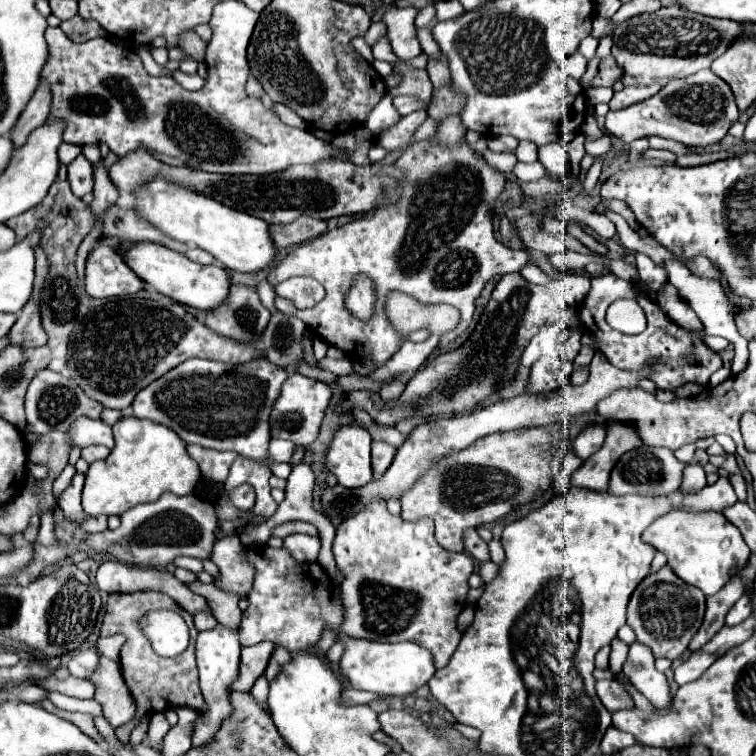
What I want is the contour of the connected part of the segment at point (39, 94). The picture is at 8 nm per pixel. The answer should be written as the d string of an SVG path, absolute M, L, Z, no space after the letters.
M44 80L44 82L40 82L40 86L38 86L34 98L28 102L26 110L22 112L18 124L10 132L10 138L16 148L26 142L28 134L34 128L38 128L42 122L46 122L48 112L50 112L50 84Z

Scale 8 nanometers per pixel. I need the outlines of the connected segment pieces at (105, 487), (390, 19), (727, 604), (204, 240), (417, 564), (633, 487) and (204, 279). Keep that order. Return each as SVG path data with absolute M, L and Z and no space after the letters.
M123 415L114 424L114 440L116 446L110 456L90 464L86 472L82 506L88 516L120 516L136 504L156 502L164 492L186 496L192 494L200 482L198 464L188 456L186 444L166 426Z
M388 8L382 18L388 26L388 40L394 48L394 54L402 60L412 60L422 52L414 26L418 12L418 8Z
M730 582L730 586L724 586L718 594L706 598L706 618L702 622L702 630L694 636L694 642L690 642L690 652L702 648L708 640L712 640L720 628L724 626L726 612L734 606L734 602L742 596L742 582Z
M154 178L136 192L136 210L142 218L150 220L156 228L168 236L210 252L228 270L256 274L268 268L276 258L276 246L270 238L270 224L234 208L222 206L202 194L186 190L178 184L170 184L164 178Z
M372 502L362 514L346 518L340 524L334 538L334 558L344 572L344 582L340 584L346 608L342 624L344 634L376 642L416 642L430 650L436 668L444 668L450 662L462 636L456 628L456 618L466 606L468 576L472 574L474 562L464 552L442 548L434 538L434 522L430 522L430 518L404 522L400 516L392 516L384 502Z
M640 446L636 450L626 452L618 464L612 470L610 478L610 492L616 496L624 494L670 494L682 486L682 470L686 468L686 462L680 462L672 450L656 448L656 446Z
M140 242L134 244L128 250L120 250L124 260L128 262L128 266L152 288L156 288L160 294L198 308L198 310L214 310L218 308L222 302L226 302L228 292L230 292L230 274L226 268L220 266L204 266L198 262L188 260L184 254L174 252L166 246L160 244L152 244L152 242Z

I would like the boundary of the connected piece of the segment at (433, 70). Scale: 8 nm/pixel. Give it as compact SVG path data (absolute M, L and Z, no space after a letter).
M442 56L440 62L434 62L434 60L430 58L426 70L428 70L428 74L430 74L430 80L432 80L434 88L440 88L440 86L450 84L450 72L448 72L448 60L446 60L446 56Z

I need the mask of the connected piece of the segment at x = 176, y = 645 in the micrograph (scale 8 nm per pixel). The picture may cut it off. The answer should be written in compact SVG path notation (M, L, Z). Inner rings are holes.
M150 612L140 619L140 627L150 640L158 640L160 646L154 650L160 656L178 656L188 648L188 626L176 612Z

